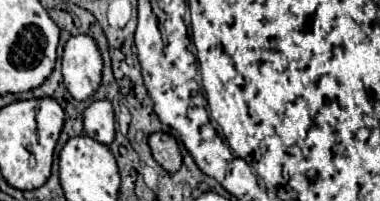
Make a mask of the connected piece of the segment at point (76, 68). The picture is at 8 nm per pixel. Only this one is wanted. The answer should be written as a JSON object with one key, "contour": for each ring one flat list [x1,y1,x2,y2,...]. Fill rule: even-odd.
{"contour":[[72,36,62,54,62,76,68,92,76,100,88,100,100,84,102,56,90,36]]}

